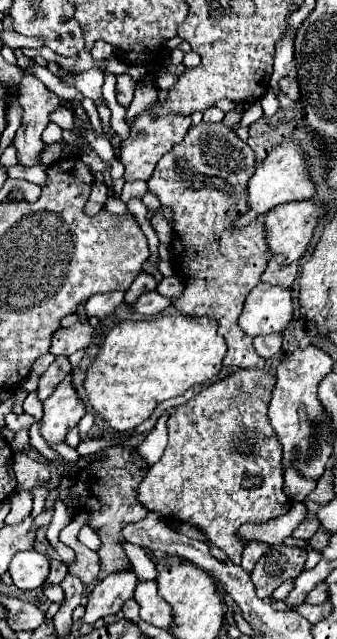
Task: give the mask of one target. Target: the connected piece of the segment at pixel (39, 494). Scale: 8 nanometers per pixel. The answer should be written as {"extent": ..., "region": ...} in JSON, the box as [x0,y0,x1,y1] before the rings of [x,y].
{"extent":[30,482,50,518],"region":[[[46,482],[46,484],[38,484],[38,486],[30,489],[30,492],[33,495],[33,507],[30,514],[32,518],[35,518],[44,510],[46,496],[50,491],[47,487],[48,483],[49,482]]]}

